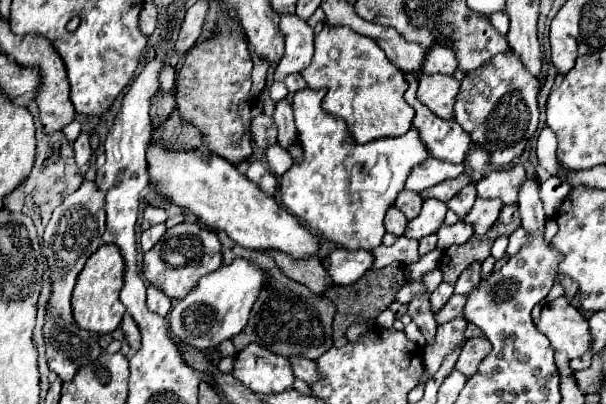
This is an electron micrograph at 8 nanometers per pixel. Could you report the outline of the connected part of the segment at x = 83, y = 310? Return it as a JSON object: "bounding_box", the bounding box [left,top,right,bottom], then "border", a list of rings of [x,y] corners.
{"bounding_box":[72,244,124,336],"border":[[[102,244],[84,264],[72,292],[72,316],[78,328],[84,328],[98,336],[112,334],[118,328],[124,314],[124,304],[118,300],[118,294],[122,290],[122,276],[124,260],[120,256],[120,250],[114,244]]]}

